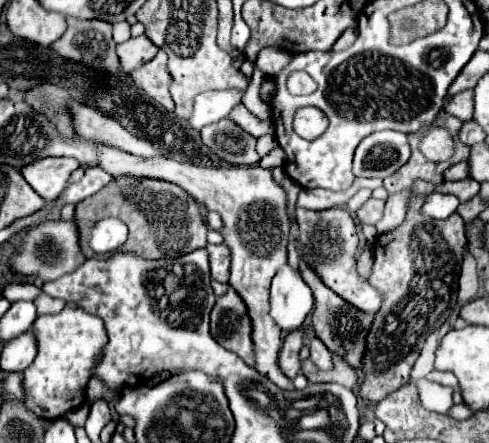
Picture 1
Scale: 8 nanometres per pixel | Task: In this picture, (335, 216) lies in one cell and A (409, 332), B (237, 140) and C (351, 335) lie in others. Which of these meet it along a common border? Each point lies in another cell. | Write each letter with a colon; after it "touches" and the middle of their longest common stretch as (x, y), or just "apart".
A: touches (378, 294)
B: apart
C: touches (334, 291)

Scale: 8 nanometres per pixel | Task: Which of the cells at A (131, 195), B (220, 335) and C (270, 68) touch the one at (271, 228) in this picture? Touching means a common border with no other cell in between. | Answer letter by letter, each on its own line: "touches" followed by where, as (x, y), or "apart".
A: touches (167, 181)
B: touches (249, 321)
C: apart

